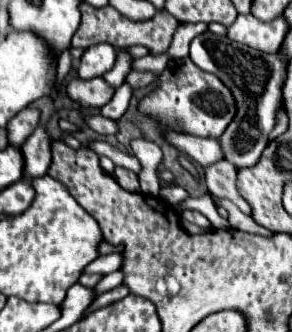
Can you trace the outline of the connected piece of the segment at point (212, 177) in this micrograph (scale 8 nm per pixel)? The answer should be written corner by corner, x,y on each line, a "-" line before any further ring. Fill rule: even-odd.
218,161
216,165
212,167
207,167
205,169
205,181
207,188
210,193
216,197
216,199
228,199
232,201
242,213
250,215
250,205
238,195
236,191
236,169
234,165
228,165
228,161

